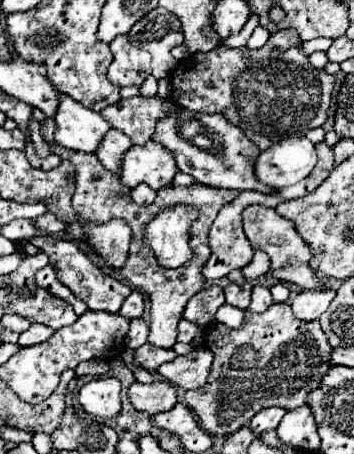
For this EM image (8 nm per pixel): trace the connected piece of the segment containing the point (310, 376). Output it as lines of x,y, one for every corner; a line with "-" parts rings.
272,304
262,314
246,312
246,322
242,328
234,330
226,324
212,322
202,328
202,346
214,354
208,384
198,390
188,390
184,394
186,404
198,414
204,430
210,436
230,436
242,426
250,424
250,418
270,406
280,406
284,410
294,410
306,404
306,394
318,386
318,380
328,372
330,364
330,344
320,328
320,322
302,322
294,318
290,304

